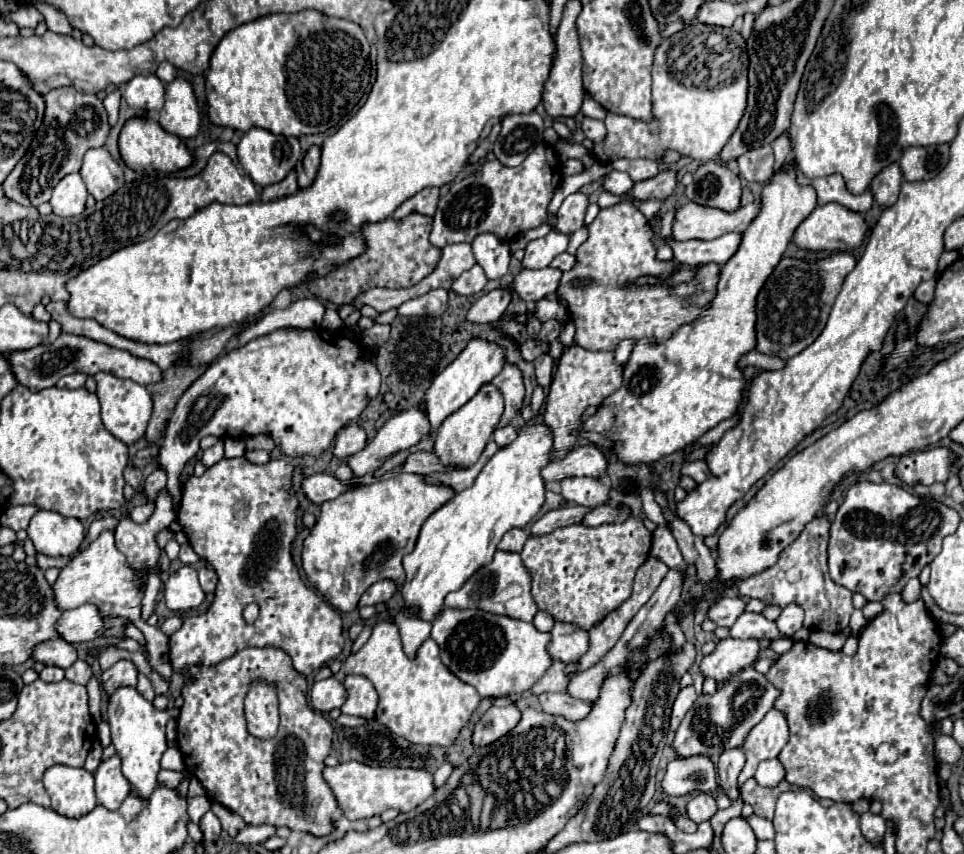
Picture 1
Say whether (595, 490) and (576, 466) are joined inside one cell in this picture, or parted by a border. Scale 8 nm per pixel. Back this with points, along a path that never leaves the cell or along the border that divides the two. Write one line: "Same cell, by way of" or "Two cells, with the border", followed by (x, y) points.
Two cells, with the border (561, 485), (563, 483), (563, 480), (575, 479), (576, 477), (588, 479), (603, 479)

